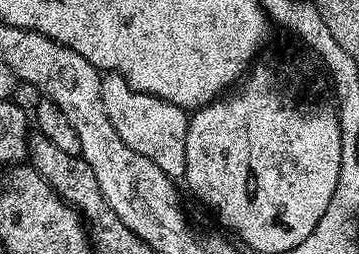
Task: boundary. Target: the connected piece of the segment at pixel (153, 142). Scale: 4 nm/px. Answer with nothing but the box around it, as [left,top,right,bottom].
[101,73,188,179]

